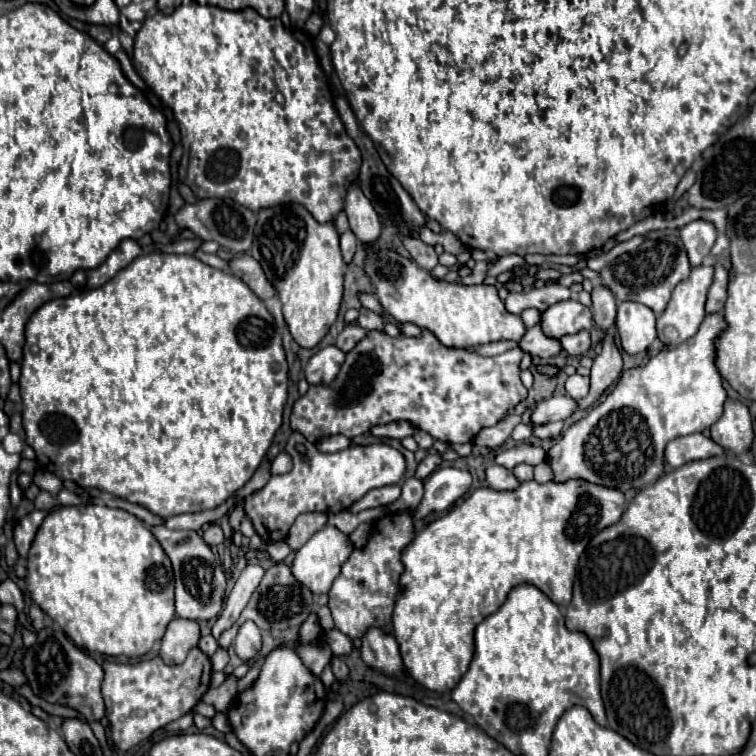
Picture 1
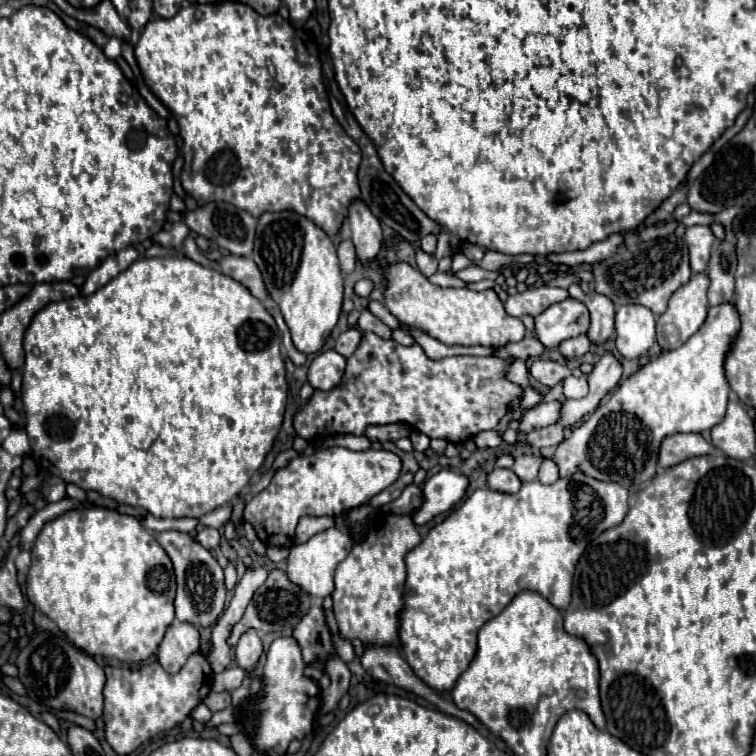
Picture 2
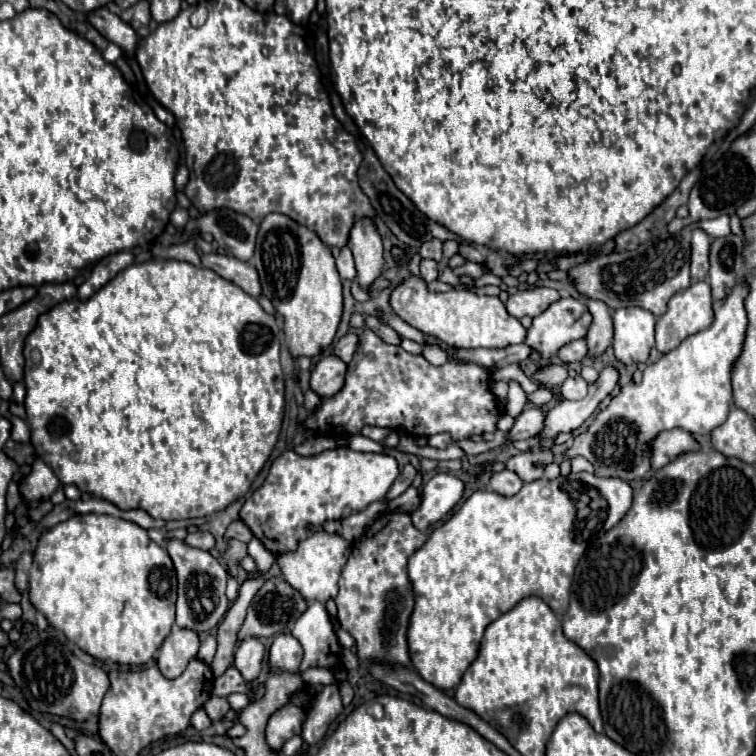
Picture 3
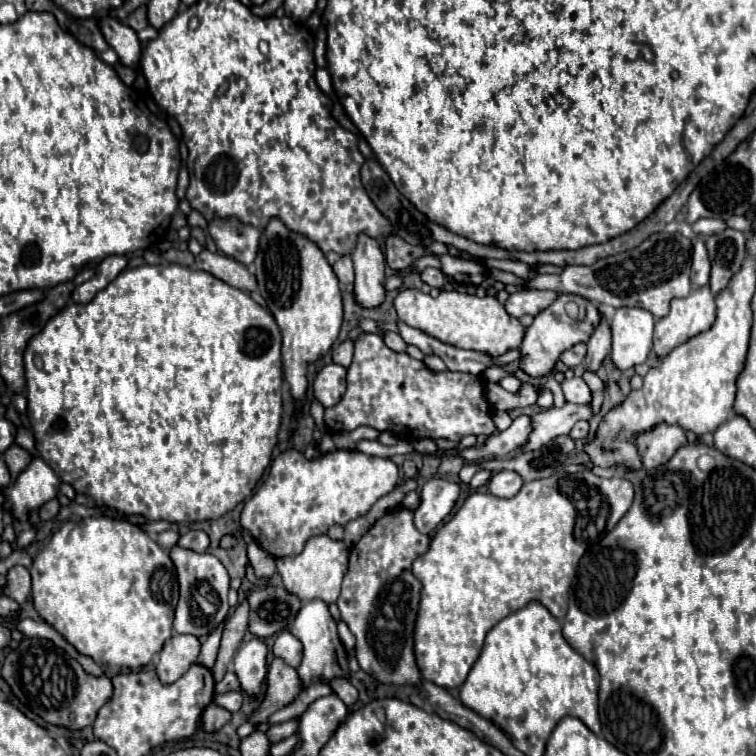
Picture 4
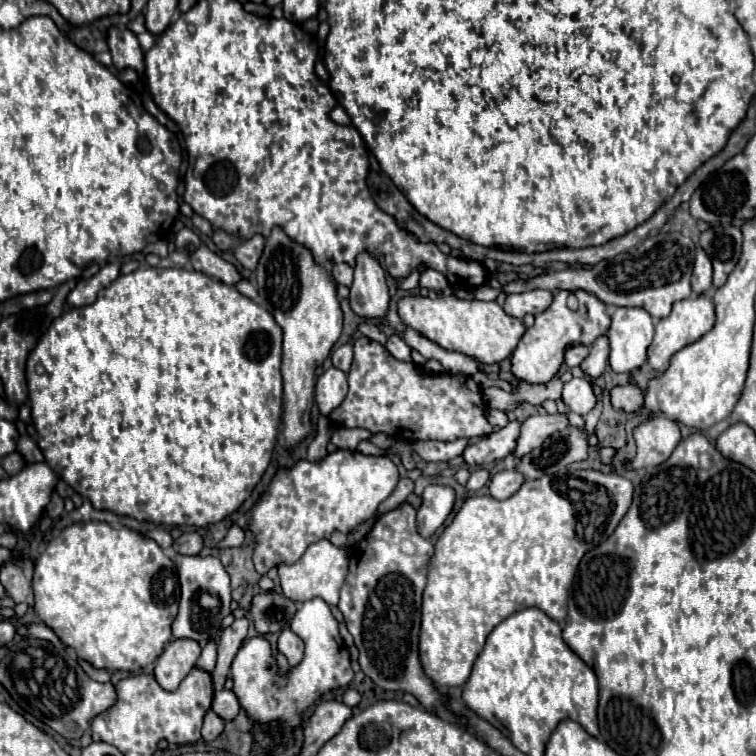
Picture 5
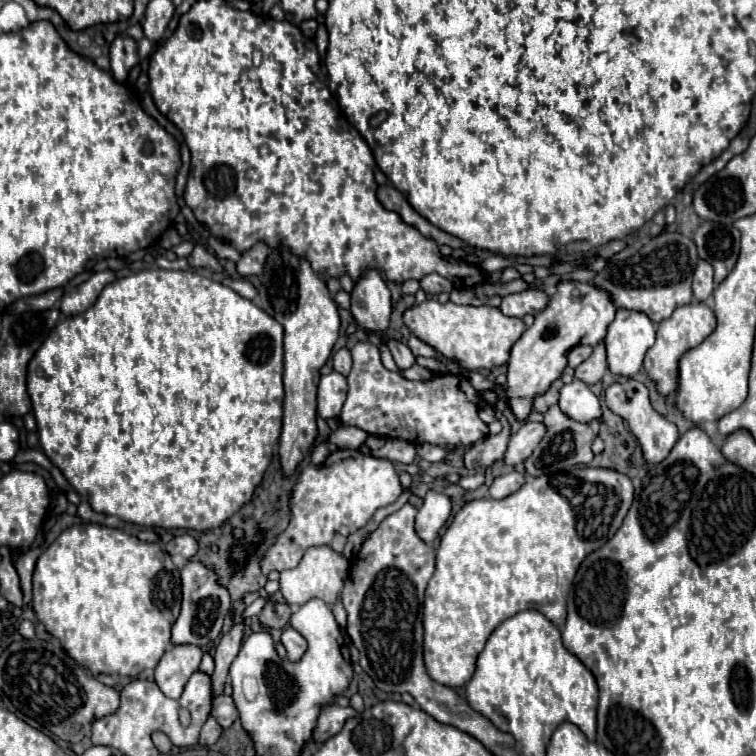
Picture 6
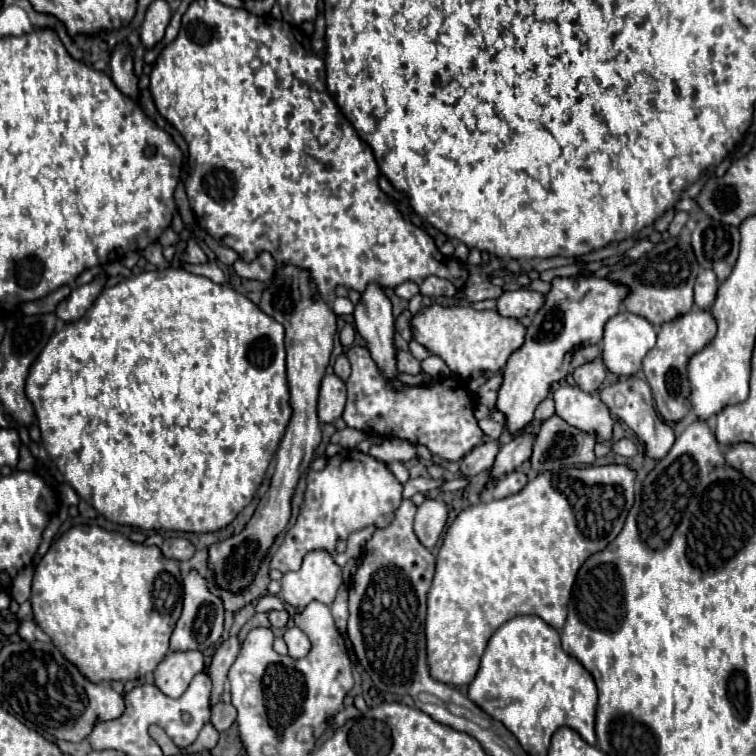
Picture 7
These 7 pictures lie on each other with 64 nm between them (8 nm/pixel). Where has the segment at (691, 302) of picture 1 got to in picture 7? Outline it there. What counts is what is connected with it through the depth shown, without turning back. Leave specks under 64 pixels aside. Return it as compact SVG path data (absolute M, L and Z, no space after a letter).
M692 308L682 318L660 326L658 342L644 358L644 376L652 388L652 396L656 400L656 410L664 422L678 424L692 412L692 408L688 404L690 394L692 394L688 372L686 372L688 360L696 352L704 350L714 340L714 336L716 336L716 322L714 322L712 314L698 310L698 308Z

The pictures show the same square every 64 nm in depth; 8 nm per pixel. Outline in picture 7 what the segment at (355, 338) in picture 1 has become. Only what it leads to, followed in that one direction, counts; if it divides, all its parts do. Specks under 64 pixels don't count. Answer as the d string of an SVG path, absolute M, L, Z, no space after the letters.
M344 354L338 356L338 360L336 360L336 364L334 364L334 374L336 374L342 382L348 380L348 376L350 376L350 364L348 364L348 358L346 358Z

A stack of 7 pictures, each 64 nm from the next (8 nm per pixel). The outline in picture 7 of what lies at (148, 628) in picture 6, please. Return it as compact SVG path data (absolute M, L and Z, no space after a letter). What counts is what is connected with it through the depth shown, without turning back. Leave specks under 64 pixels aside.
M74 526L66 534L62 534L60 540L56 540L50 546L48 554L36 566L36 572L32 578L30 602L32 602L32 612L34 612L36 624L50 636L50 640L54 642L54 646L58 646L58 650L64 654L64 658L68 662L72 662L90 682L98 684L98 682L112 682L112 680L138 680L138 678L146 676L148 672L154 672L154 668L170 652L168 640L170 640L170 634L172 634L172 630L180 618L180 612L182 612L182 576L180 576L178 562L164 558L158 546L142 546L142 544L130 542L128 538L124 538L116 532L106 532L98 526Z

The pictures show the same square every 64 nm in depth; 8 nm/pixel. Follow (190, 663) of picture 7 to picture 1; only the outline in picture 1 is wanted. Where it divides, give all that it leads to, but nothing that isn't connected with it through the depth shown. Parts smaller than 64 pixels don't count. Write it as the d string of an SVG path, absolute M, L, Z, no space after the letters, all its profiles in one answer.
M174 618L168 628L166 634L162 638L162 648L160 648L160 658L164 660L164 664L168 666L176 666L182 664L186 654L198 646L200 640L200 628L196 622L190 620L182 620L182 618Z

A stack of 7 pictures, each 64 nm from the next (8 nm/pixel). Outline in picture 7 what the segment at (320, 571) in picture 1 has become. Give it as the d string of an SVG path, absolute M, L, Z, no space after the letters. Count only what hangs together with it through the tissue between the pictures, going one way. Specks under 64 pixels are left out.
M316 550L304 558L298 572L286 572L280 584L280 598L288 606L308 606L314 600L330 606L342 584L342 570L330 554Z

